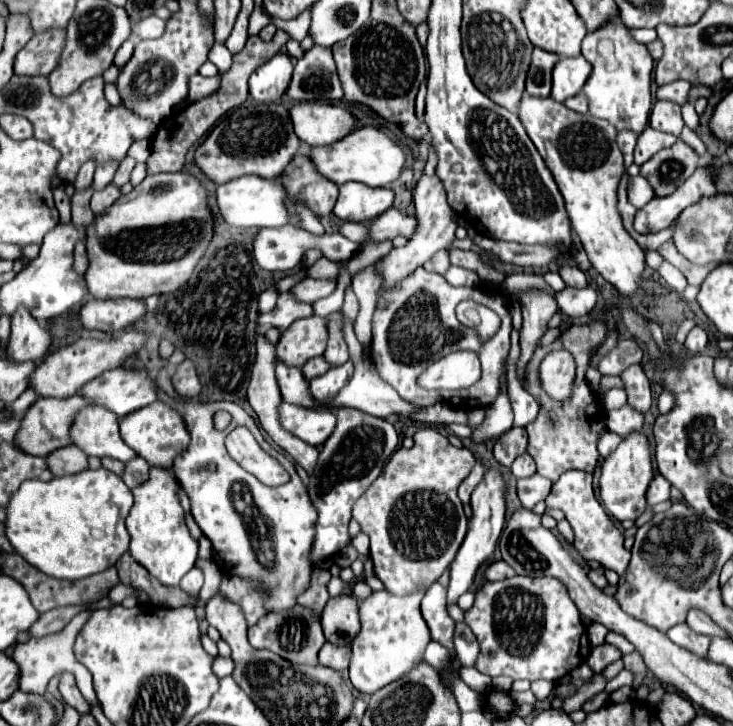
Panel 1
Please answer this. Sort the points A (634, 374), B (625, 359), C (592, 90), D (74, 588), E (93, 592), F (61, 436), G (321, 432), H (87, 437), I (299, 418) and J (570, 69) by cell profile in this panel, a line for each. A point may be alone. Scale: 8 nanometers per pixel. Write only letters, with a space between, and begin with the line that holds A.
A
B
C
D E
F
G I
H
J

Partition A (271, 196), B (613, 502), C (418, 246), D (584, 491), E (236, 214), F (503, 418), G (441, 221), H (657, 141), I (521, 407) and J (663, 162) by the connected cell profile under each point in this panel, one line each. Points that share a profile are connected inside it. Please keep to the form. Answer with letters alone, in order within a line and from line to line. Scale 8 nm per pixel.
A E
B
C G
D
F
H
I
J

